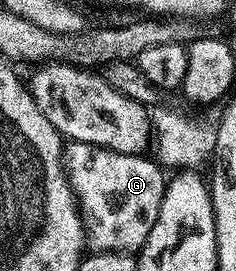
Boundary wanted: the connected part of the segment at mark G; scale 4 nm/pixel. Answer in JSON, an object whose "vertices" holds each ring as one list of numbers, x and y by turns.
{"vertices":[[69,142,64,149,64,166,66,174,70,180,70,186,73,187,75,196,80,204,81,210,84,212,85,218,90,219,94,224,89,224,88,235,94,243,98,246,99,250,105,251,125,251,127,253,137,252,148,241,148,233,152,233,152,225,156,225,156,217,160,213,160,205,162,204,162,198,166,192,166,184,168,182,167,176,164,174,163,168,159,166,153,158,145,159,146,155,139,153,137,155,125,155,119,151,110,151,107,147,94,147,91,143,76,143]]}

